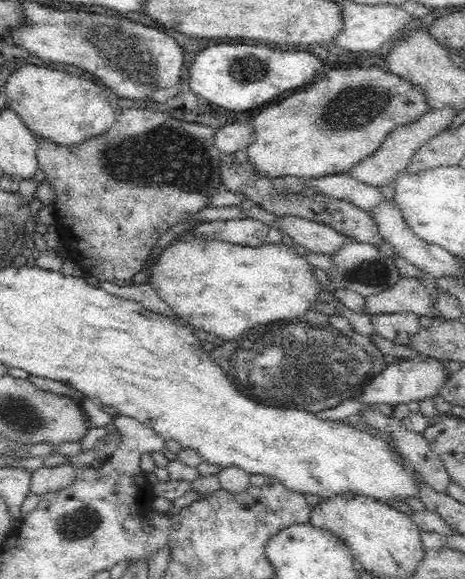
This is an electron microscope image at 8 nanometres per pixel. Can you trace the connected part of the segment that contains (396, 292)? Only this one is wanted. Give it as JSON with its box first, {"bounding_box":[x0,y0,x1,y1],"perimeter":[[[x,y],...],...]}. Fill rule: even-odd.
{"bounding_box":[365,276,448,320],"perimeter":[[[402,276],[396,285],[377,293],[365,296],[365,312],[372,315],[390,312],[410,312],[418,317],[429,317],[431,320],[448,319],[437,310],[431,300],[430,292],[422,282]]]}

